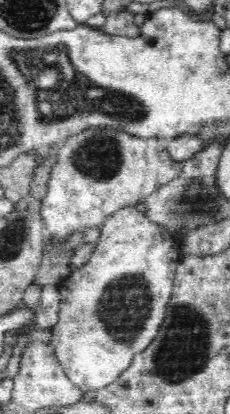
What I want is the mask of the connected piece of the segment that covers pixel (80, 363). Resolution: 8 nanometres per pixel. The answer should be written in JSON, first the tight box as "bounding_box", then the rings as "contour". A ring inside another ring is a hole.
{"bounding_box":[50,206,182,394],"contour":[[[134,206],[116,210],[99,228],[101,237],[89,260],[59,284],[59,318],[52,328],[50,340],[54,345],[54,355],[66,376],[83,394],[112,384],[122,372],[130,368],[134,356],[144,352],[150,342],[156,339],[166,318],[166,308],[181,254],[182,240],[174,239],[168,228],[150,221]]]}

